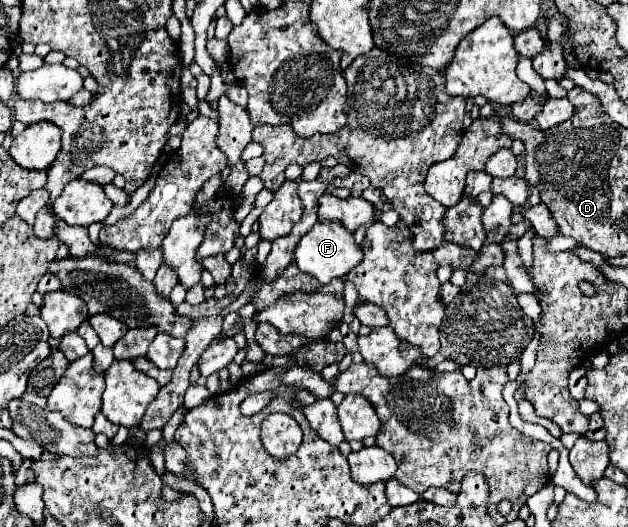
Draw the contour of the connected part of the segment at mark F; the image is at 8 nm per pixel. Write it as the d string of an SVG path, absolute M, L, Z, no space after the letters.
M317 221L297 243L293 257L299 271L315 277L319 283L329 283L335 277L345 277L363 259L363 251L355 243L353 233L347 231L339 221L331 221L331 223Z

